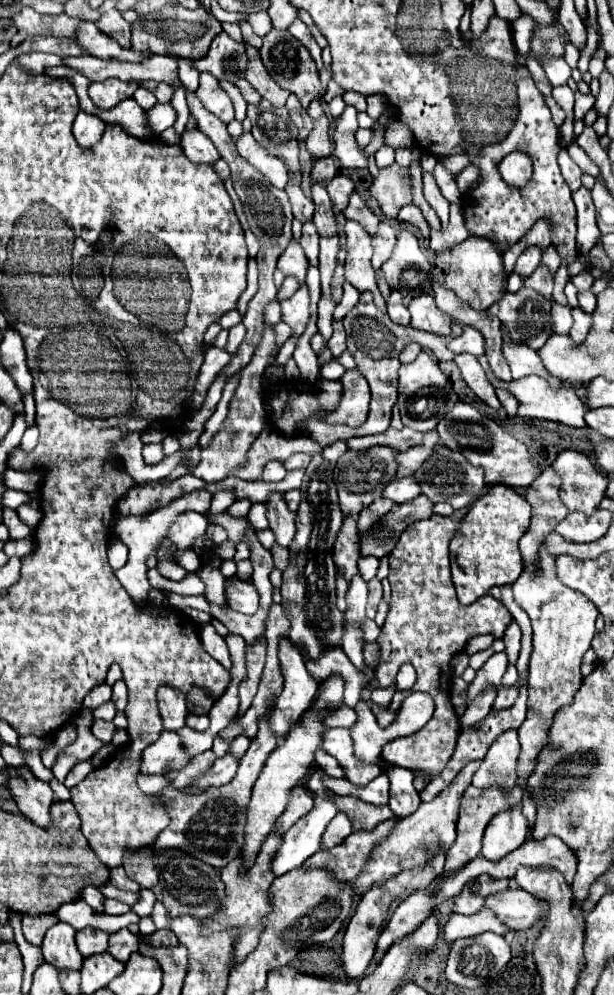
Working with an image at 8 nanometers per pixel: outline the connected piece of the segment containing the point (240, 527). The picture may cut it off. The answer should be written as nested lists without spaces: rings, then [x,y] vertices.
[[[219,513],[217,517],[211,519],[211,523],[219,523],[221,527],[227,529],[229,533],[229,539],[237,541],[237,539],[247,539],[247,519],[233,519],[233,517],[227,517],[225,513]]]

